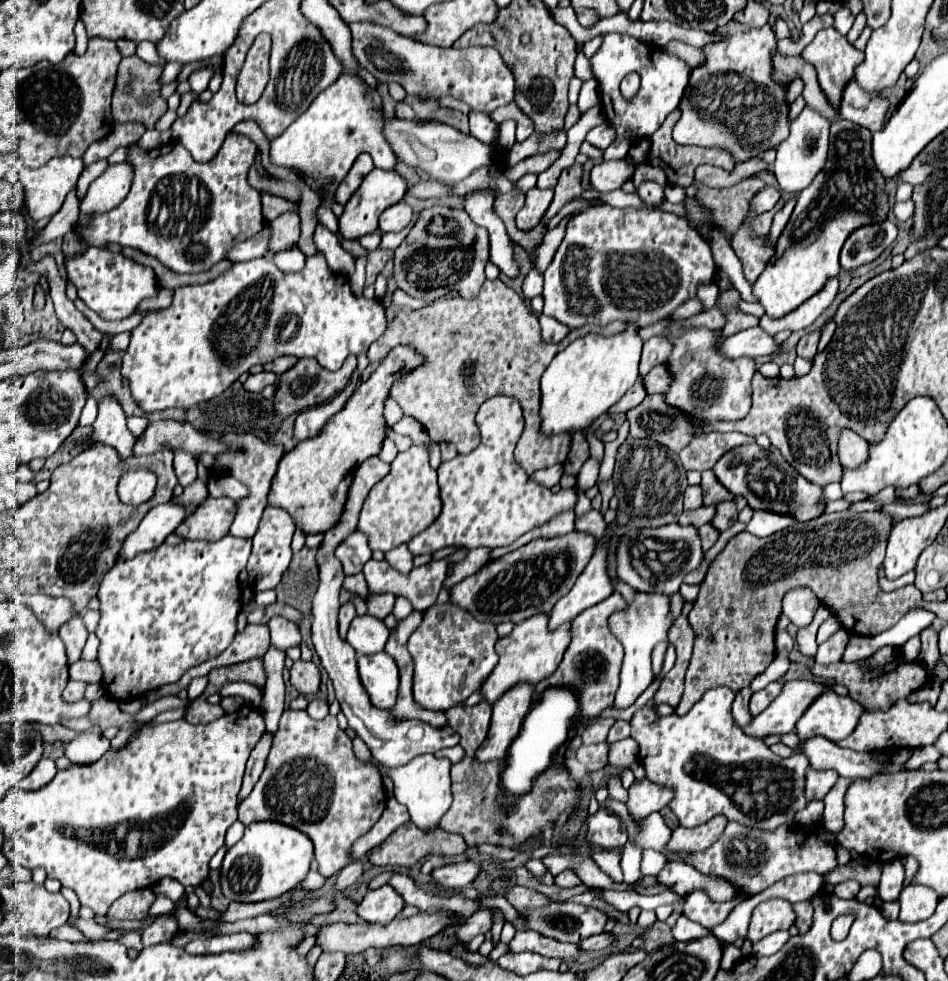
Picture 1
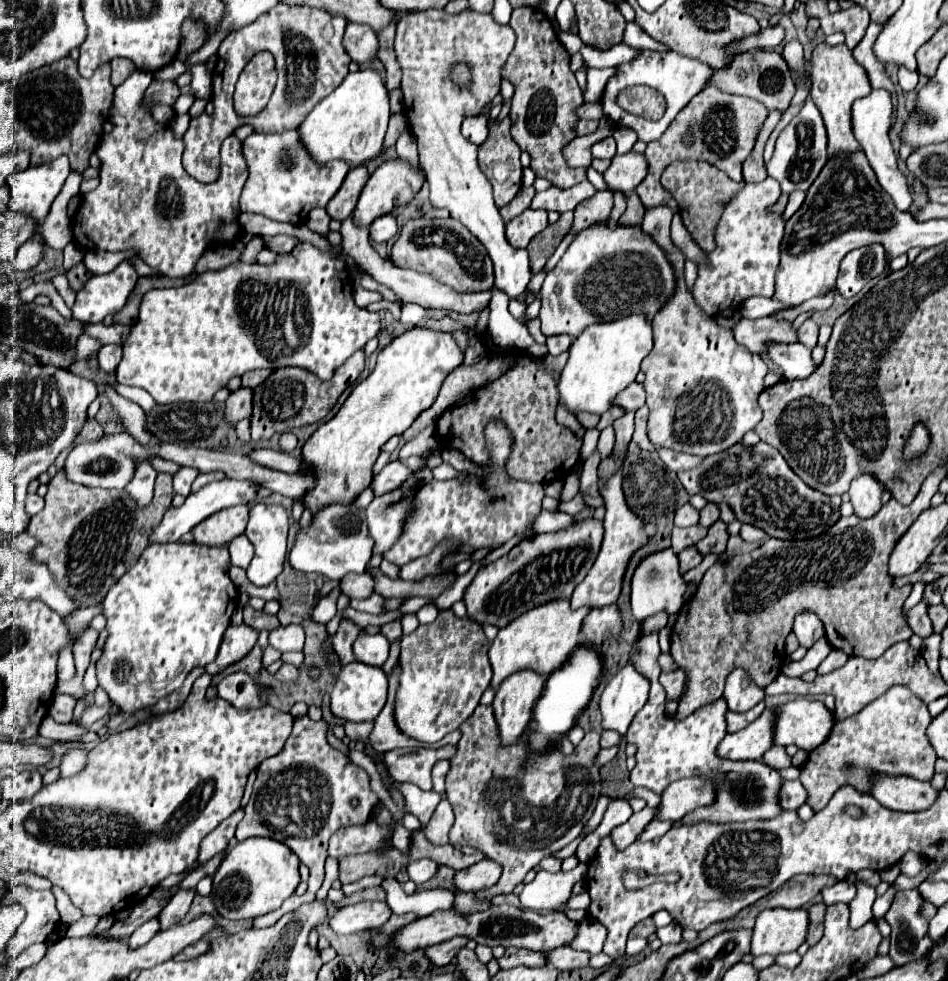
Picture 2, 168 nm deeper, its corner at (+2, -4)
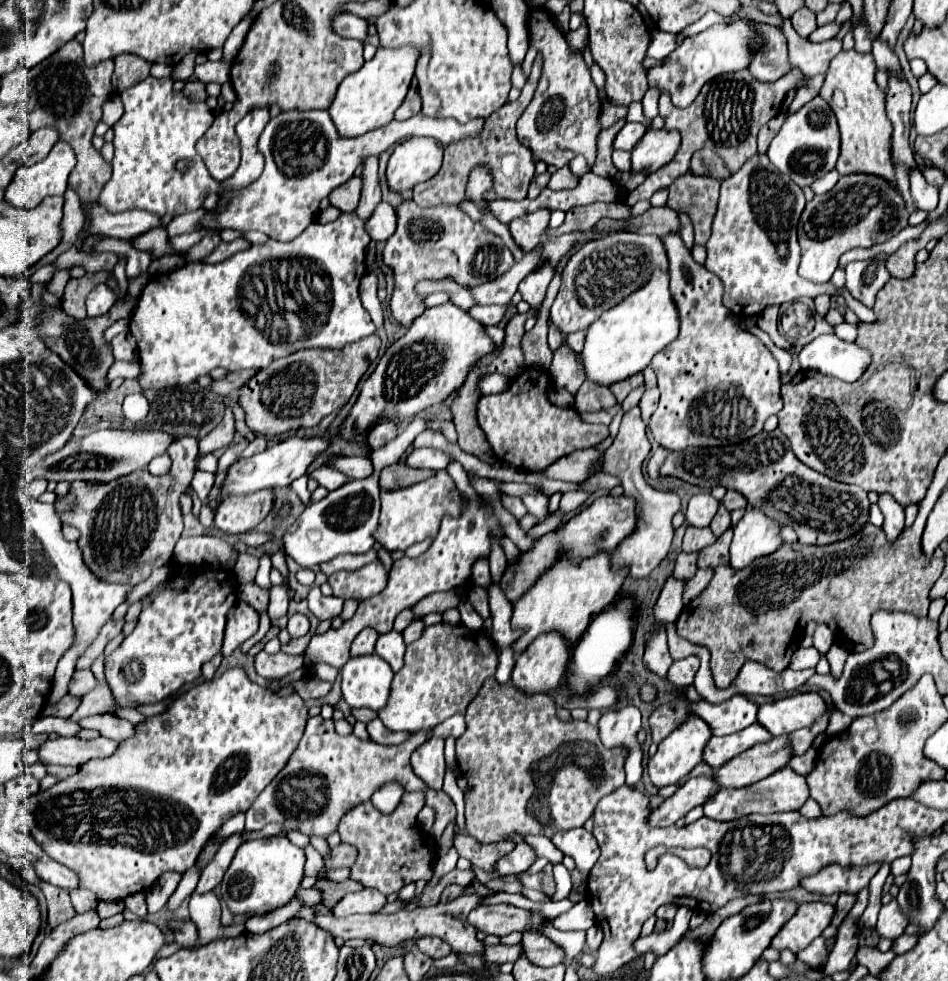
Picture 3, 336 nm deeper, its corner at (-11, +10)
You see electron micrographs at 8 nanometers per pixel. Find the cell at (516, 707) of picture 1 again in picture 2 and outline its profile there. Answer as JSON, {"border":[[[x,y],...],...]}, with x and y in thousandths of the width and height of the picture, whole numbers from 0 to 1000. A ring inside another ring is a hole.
{"border":[[[547,685],[547,689],[531,693],[531,701],[524,701],[520,724],[528,760],[539,760],[554,746],[573,699],[573,689],[564,689],[564,685]]]}

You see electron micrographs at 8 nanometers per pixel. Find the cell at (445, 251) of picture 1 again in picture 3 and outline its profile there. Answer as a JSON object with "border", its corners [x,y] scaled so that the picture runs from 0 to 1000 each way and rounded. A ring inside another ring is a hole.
{"border":[[[426,204],[418,212],[418,222],[420,230],[405,251],[403,269],[409,271],[416,279],[411,318],[426,334],[432,334],[432,330],[449,316],[447,302],[439,300],[437,296],[443,285],[462,287],[477,283],[481,290],[496,294],[525,283],[542,267],[538,253],[527,245],[527,241],[519,239],[508,228],[498,226],[483,210],[464,208],[443,212],[435,204]]]}

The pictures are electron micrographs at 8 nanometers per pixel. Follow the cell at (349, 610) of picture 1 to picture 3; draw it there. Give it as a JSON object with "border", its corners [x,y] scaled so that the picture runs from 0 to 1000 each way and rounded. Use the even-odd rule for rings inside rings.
{"border":[[[382,642],[376,648],[376,654],[371,654],[371,669],[392,667],[397,652],[399,652],[399,644],[397,642]]]}

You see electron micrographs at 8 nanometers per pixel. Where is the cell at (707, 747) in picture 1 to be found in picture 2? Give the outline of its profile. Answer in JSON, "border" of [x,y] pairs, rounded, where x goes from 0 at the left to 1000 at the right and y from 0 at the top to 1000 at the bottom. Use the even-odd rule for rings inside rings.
{"border":[[[695,644],[678,646],[672,654],[674,667],[668,669],[670,679],[687,693],[687,705],[682,718],[670,728],[668,736],[661,744],[661,756],[672,760],[670,783],[666,785],[666,797],[670,801],[680,801],[693,809],[697,809],[706,797],[718,793],[742,793],[754,801],[754,815],[744,822],[727,828],[723,832],[725,840],[737,838],[786,838],[786,836],[813,836],[826,828],[822,820],[824,805],[824,789],[822,785],[799,777],[799,775],[769,775],[756,769],[758,756],[767,750],[767,716],[765,712],[756,712],[750,718],[739,720],[733,728],[723,734],[708,734],[699,728],[699,699],[695,697],[695,679],[693,669],[695,663]]]}

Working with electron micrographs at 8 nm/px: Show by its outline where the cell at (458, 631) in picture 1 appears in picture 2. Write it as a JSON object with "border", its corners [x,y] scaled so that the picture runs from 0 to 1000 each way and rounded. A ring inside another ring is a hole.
{"border":[[[465,622],[461,632],[444,636],[431,648],[423,650],[423,691],[417,712],[417,734],[421,742],[444,756],[461,756],[467,748],[482,744],[505,718],[507,707],[514,703],[518,693],[518,677],[514,671],[516,652],[509,646],[509,638],[497,630],[484,630],[478,622]]]}

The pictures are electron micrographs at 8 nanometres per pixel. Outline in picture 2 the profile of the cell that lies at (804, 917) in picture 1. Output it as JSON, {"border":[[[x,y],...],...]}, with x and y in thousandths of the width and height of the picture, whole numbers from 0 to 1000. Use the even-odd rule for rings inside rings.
{"border":[[[858,922],[851,926],[853,932],[853,948],[851,948],[851,962],[858,964],[862,958],[866,958],[868,952],[868,930],[870,922]]]}

